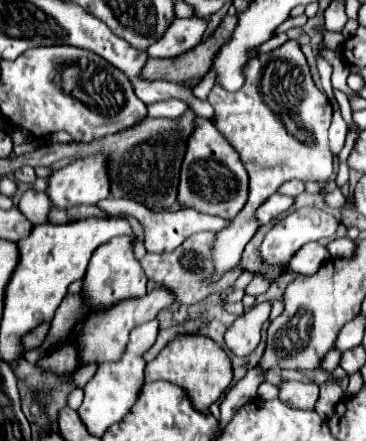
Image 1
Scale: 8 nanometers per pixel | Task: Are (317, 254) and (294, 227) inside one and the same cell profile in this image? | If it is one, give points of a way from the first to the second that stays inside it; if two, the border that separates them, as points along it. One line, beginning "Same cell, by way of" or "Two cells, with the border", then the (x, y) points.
Two cells, with the border (288, 269), (291, 258), (304, 245), (307, 245), (311, 242), (318, 242)

